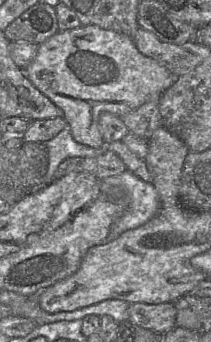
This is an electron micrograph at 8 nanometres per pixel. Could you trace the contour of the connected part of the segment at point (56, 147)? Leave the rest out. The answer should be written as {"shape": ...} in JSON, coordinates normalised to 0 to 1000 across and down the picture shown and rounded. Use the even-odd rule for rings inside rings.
{"shape":[[[327,374],[280,386],[256,404],[209,418],[227,447],[227,491],[194,532],[161,550],[185,558],[227,544],[294,471],[332,459],[450,459],[474,453],[488,433],[441,433],[360,415]]]}

